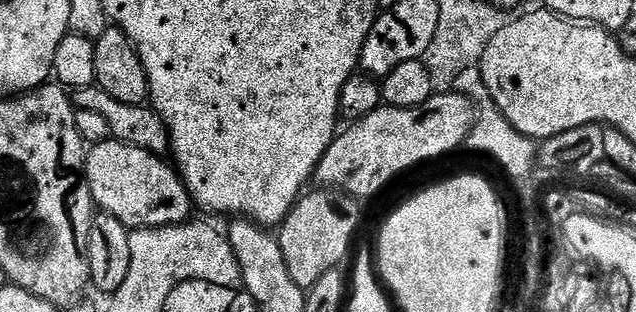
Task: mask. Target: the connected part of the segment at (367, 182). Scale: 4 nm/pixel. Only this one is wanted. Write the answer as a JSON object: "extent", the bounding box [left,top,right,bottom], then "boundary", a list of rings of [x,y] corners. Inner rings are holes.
{"extent":[317,92,475,200],"boundary":[[[436,92],[425,104],[417,108],[397,108],[383,104],[378,110],[369,112],[363,119],[352,122],[347,131],[336,133],[331,147],[319,162],[317,178],[324,187],[341,190],[356,200],[371,198],[378,190],[383,190],[398,174],[427,162],[430,158],[439,158],[450,150],[466,143],[469,132],[475,123],[475,106],[464,94],[454,92]]]}

